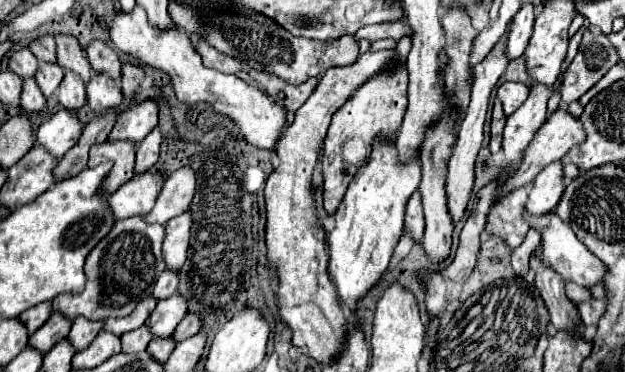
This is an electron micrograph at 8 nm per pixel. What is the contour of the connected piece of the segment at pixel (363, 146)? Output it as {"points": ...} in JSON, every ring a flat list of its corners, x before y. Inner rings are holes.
{"points":[[401,37,397,41,397,59,401,59,401,67,397,71,385,71,385,75,375,75,373,79,367,79,363,87,357,87,357,91,347,99,347,103,333,115,333,121,329,125,327,137,325,137,325,149,323,149,323,193,325,193,325,209,329,213,335,213,337,205,341,203,353,175,359,171,361,165,367,163,371,153,371,143,375,135,393,135,397,127,403,121,405,107,407,107,407,85,409,85,409,73,407,73,407,53,411,49,411,37]]}

